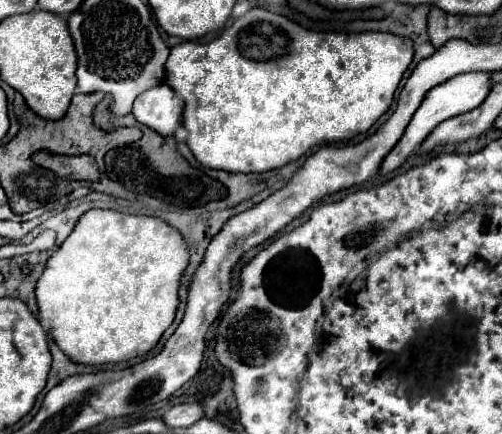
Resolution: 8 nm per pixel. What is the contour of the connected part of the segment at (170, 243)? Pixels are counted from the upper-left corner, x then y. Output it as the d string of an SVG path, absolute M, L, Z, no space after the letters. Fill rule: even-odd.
M89 209L79 217L63 245L51 255L37 283L35 293L41 319L49 321L53 339L77 363L101 365L133 359L153 349L173 323L179 305L179 285L187 265L189 249L185 239L167 221L113 209Z

